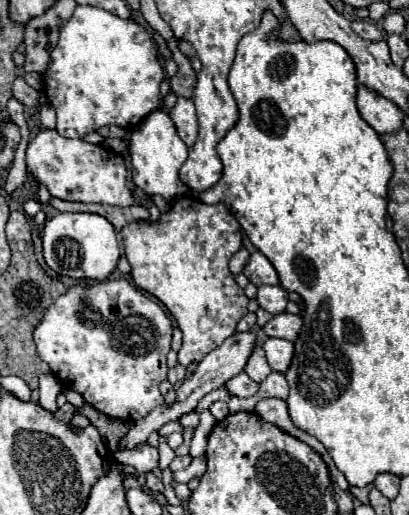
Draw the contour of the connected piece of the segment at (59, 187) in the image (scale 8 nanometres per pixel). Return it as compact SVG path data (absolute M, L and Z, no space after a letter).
M40 130L26 148L26 168L34 186L44 184L54 198L68 202L96 202L112 206L132 206L132 194L126 186L124 158L108 146L90 144L84 140L72 140L60 136L56 130Z

